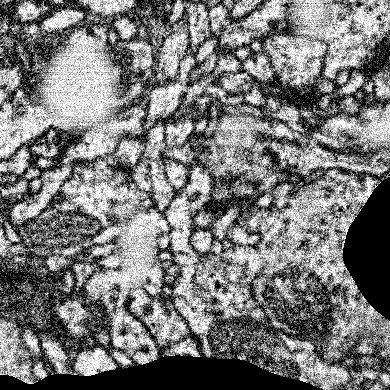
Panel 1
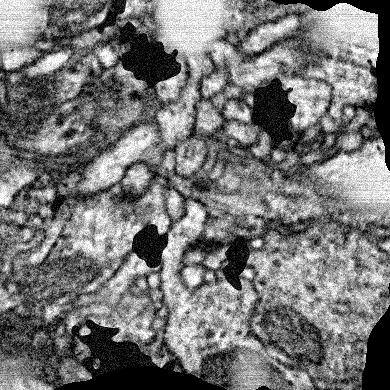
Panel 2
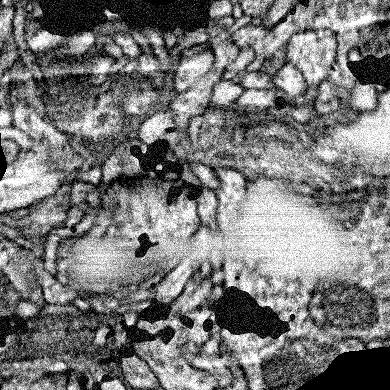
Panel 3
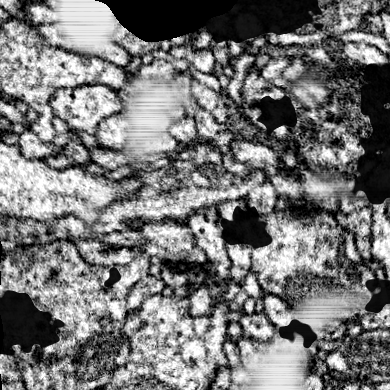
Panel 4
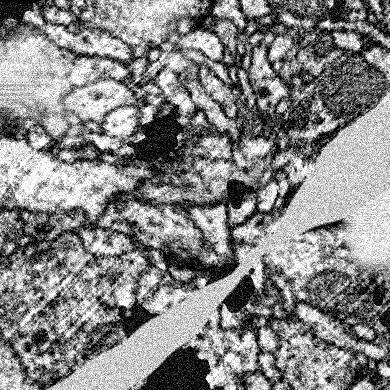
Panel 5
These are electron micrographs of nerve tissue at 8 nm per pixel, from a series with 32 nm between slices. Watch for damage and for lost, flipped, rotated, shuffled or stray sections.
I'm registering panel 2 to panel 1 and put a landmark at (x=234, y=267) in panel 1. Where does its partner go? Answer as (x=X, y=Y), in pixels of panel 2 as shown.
(x=229, y=298)

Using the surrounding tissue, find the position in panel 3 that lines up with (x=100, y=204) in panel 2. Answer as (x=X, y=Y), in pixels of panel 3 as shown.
(x=145, y=190)

